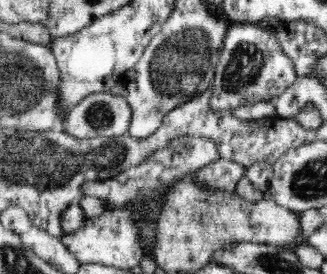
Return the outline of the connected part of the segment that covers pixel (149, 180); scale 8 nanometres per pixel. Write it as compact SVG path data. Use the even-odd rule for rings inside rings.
M177 136L174 137L165 147L156 149L149 154L142 162L136 166L110 177L110 180L102 178L102 182L84 182L81 193L85 196L94 196L105 202L106 208L112 210L113 207L125 207L129 203L148 203L148 219L160 218L161 202L166 190L170 190L180 178L192 167L206 166L210 162L220 160L220 151L216 149L216 143L206 137L198 136Z

